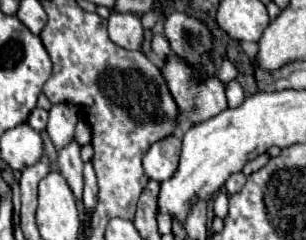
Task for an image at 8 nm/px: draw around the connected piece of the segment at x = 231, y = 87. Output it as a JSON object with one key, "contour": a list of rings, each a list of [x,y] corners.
{"contour":[[[237,80],[229,82],[227,84],[227,102],[229,102],[229,106],[237,108],[239,104],[243,104],[243,100],[245,100],[245,96],[243,96],[243,88],[239,86],[239,82]]]}

